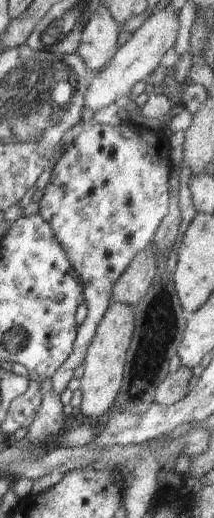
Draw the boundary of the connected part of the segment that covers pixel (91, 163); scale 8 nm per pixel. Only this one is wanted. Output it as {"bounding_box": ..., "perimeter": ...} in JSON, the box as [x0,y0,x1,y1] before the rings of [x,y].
{"bounding_box":[38,121,175,394],"perimeter":[[[140,121],[119,122],[119,125],[91,122],[73,141],[66,143],[51,171],[49,181],[39,192],[38,214],[49,223],[54,236],[64,249],[69,265],[78,275],[83,286],[87,317],[77,328],[73,351],[51,378],[52,389],[60,394],[73,372],[84,363],[89,344],[93,341],[97,326],[109,309],[114,281],[129,267],[136,253],[151,246],[157,226],[170,211],[170,178],[175,165],[171,161],[169,137],[163,129],[152,129]]]}

